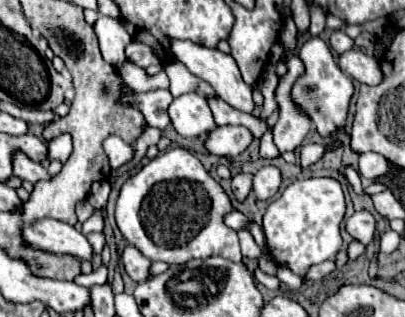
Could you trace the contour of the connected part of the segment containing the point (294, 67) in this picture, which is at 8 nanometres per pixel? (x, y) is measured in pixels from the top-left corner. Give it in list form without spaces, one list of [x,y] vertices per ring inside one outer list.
[[[293,55],[287,61],[287,75],[279,81],[277,91],[275,91],[275,99],[279,105],[279,121],[273,127],[273,143],[279,149],[279,153],[283,155],[285,151],[295,151],[303,145],[303,139],[309,135],[311,131],[311,121],[305,113],[301,113],[297,109],[297,105],[291,101],[289,97],[289,89],[295,83],[295,79],[303,73],[303,63],[297,55]]]

